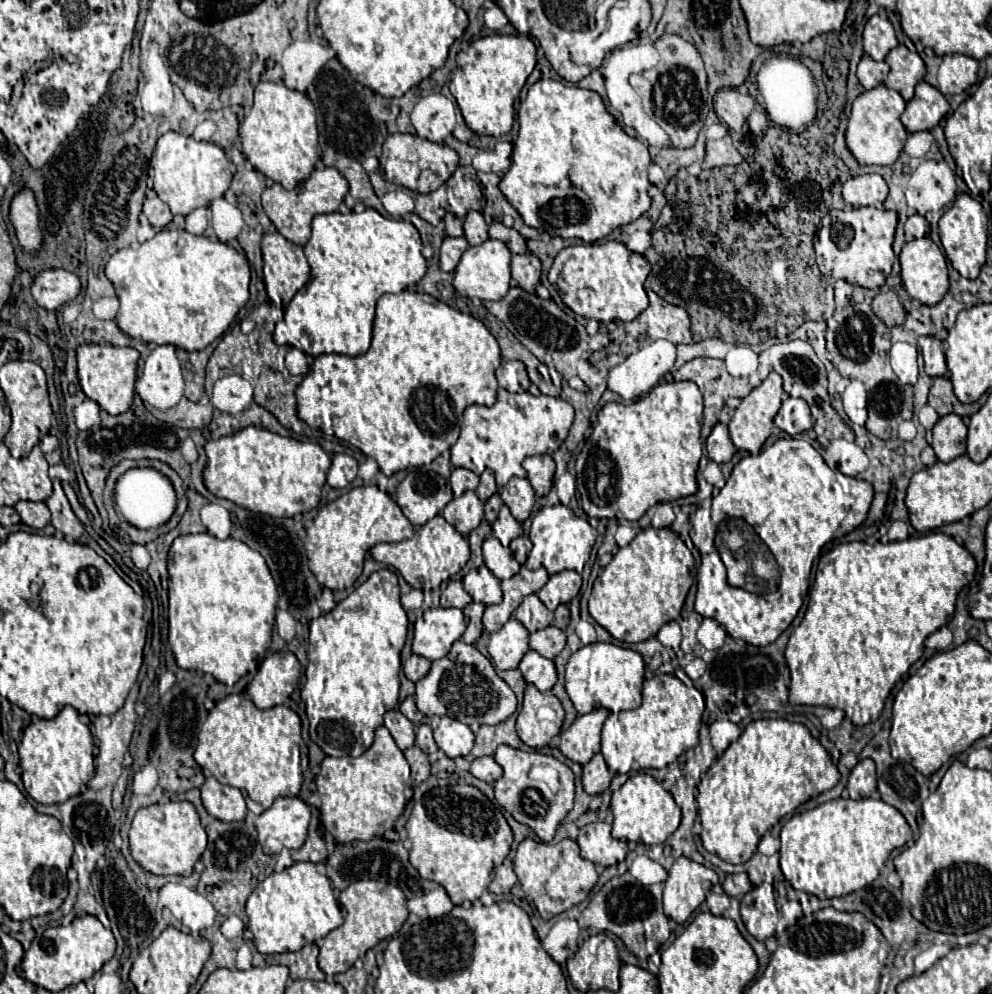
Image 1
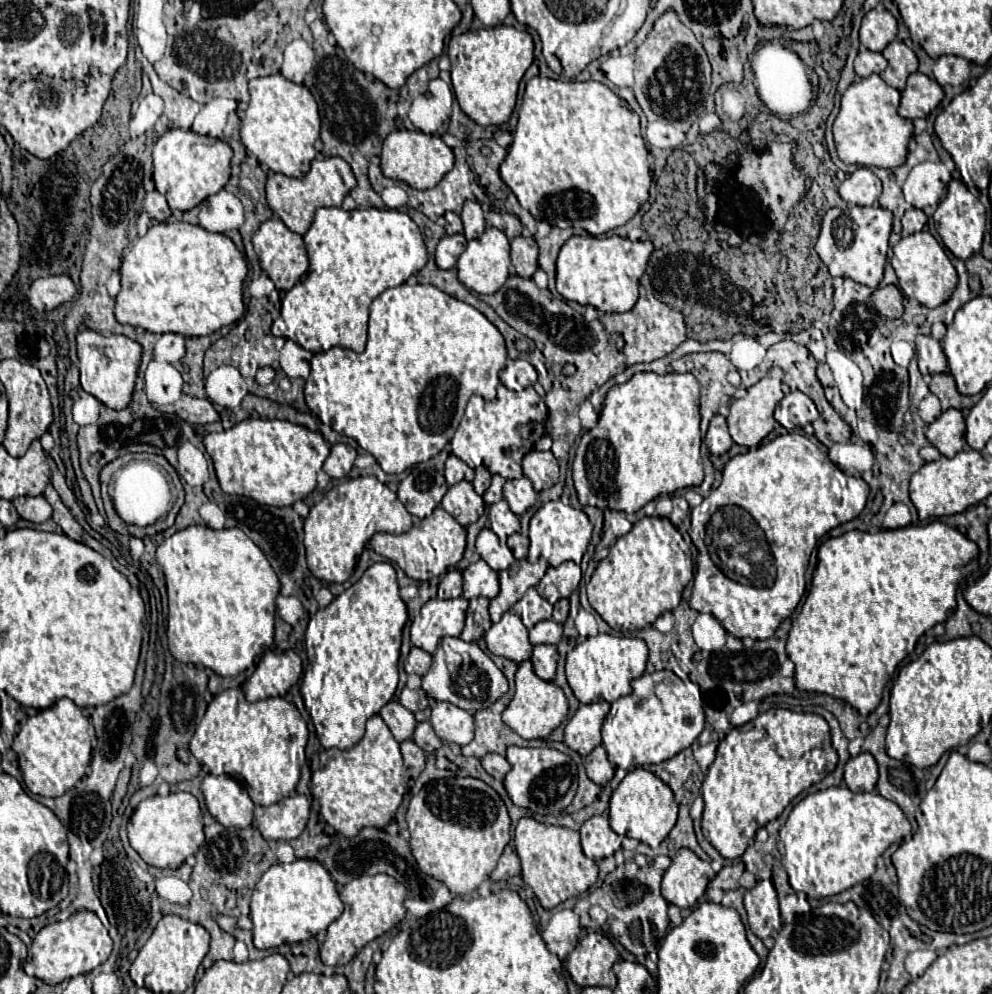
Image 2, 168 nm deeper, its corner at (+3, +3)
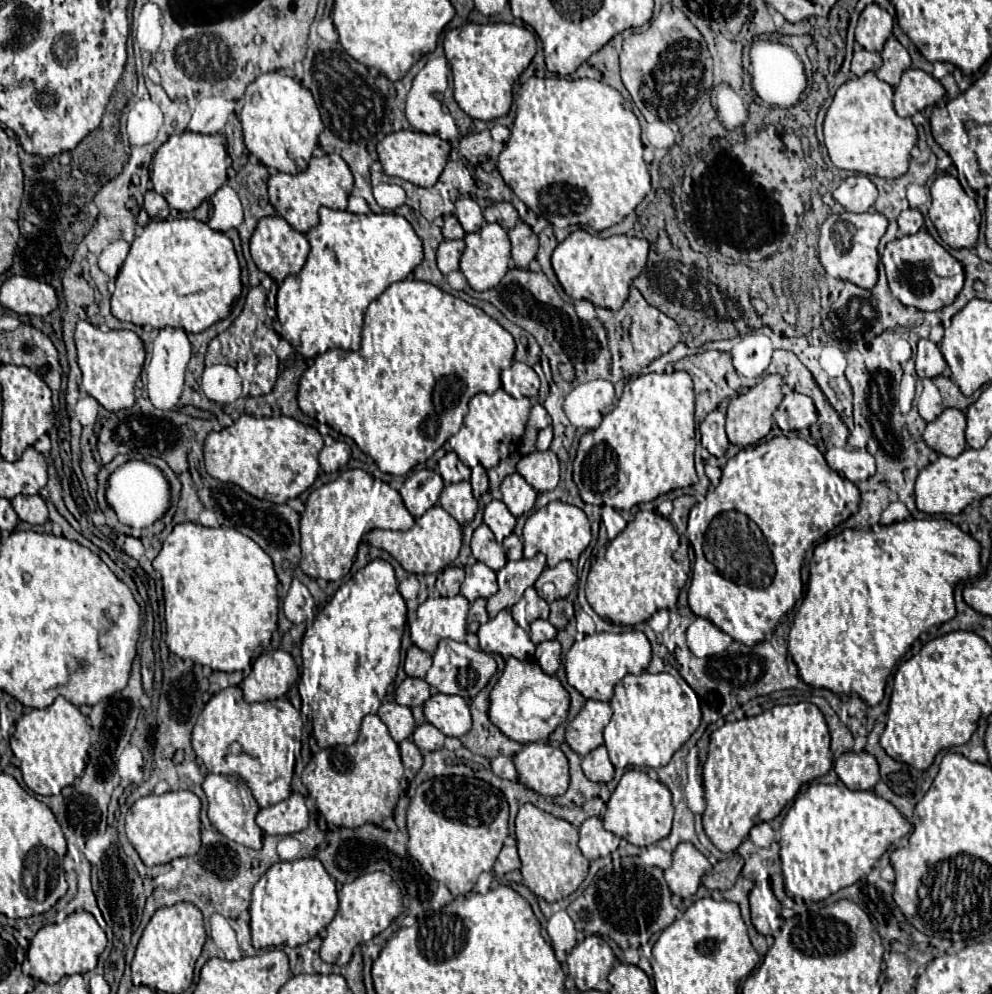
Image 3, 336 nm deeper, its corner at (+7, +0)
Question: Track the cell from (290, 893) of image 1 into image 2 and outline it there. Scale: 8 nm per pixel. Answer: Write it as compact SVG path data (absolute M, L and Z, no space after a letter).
M299 858L289 864L273 864L251 896L253 944L255 948L275 948L281 944L311 940L317 932L325 930L343 912L343 902L335 890L329 872L313 860Z

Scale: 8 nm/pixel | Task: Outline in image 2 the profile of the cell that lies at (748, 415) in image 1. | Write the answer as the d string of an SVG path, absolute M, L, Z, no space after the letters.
M771 368L755 386L751 386L747 390L747 394L743 398L733 400L731 412L727 416L727 424L729 424L729 434L731 434L735 444L749 446L749 448L757 446L773 430L773 426L775 426L773 410L779 404L779 400L783 398L781 380L783 380L783 370L781 368Z

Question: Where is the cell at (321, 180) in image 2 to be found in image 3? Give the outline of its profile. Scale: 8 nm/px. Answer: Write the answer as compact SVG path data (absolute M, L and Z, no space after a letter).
M323 155L313 157L309 161L309 167L299 175L275 173L269 179L269 201L293 229L307 233L311 227L319 223L319 207L345 209L351 189L353 189L353 175L349 165L339 155Z

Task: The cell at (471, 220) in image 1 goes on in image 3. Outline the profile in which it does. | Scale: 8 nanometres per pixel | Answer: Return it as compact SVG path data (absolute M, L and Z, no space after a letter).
M459 197L455 201L455 207L457 207L455 209L455 217L459 219L459 223L465 229L465 233L473 233L473 231L481 229L481 225L485 223L485 219L483 219L483 213L481 213L481 209L479 209L479 205L477 205L475 199L471 199L471 197Z

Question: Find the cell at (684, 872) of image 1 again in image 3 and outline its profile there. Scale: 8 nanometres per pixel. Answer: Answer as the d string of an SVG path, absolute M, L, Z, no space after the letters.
M683 841L673 851L673 863L665 871L665 879L673 895L683 899L693 897L697 887L701 885L701 877L711 871L711 863L707 857L689 841Z

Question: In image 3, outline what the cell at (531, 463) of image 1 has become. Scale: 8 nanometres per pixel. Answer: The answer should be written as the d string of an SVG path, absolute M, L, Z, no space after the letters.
M549 449L521 457L517 471L535 491L553 491L559 483L559 459Z

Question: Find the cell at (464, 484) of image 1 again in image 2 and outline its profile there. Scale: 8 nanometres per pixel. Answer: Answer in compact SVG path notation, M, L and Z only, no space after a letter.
M449 454L447 462L445 462L445 478L447 478L449 486L453 486L453 484L457 484L461 480L469 480L471 482L473 480L473 470L463 460L459 460L457 456Z

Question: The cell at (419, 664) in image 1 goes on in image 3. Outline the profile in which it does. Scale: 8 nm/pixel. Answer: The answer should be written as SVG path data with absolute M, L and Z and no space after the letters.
M411 647L409 651L407 651L407 659L405 659L405 673L409 675L409 677L425 677L427 675L427 671L429 671L429 667L431 667L431 653L427 653L427 651L423 651L423 649L419 649L419 647Z

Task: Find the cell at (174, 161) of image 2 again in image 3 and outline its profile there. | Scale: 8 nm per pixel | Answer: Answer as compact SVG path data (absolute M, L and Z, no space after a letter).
M183 131L171 135L169 141L163 143L155 153L151 181L155 191L159 191L171 207L179 211L193 211L227 183L227 167L229 155L223 135L199 135L193 131Z

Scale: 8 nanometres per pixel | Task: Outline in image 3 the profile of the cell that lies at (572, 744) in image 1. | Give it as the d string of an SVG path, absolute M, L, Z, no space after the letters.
M589 699L579 711L579 715L567 725L565 741L579 757L603 745L603 729L609 723L611 713L613 711L609 703Z

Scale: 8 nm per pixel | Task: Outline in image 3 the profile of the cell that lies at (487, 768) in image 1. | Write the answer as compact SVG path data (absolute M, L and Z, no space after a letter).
M503 755L501 757L495 757L491 761L491 767L493 767L493 773L497 777L501 777L501 779L511 779L511 781L517 779L517 769L515 769L511 757L503 757Z

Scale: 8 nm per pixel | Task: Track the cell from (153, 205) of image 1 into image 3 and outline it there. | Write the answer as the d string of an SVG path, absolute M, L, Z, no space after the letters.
M157 191L145 193L145 211L151 219L167 219L169 217L169 203Z

